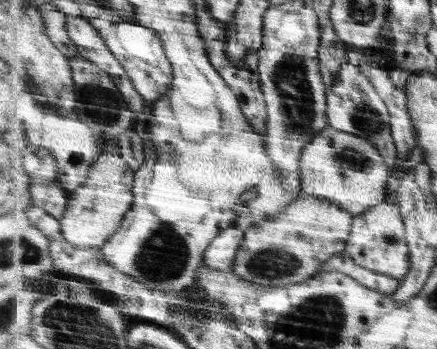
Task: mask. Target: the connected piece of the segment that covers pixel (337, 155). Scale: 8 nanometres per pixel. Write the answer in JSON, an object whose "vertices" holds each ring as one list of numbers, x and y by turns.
{"vertices":[[330,126,314,138,302,154,304,193,327,197,357,217,368,212,370,207,384,203,386,195,393,195,393,178,388,163,393,162,386,161,372,141]]}

